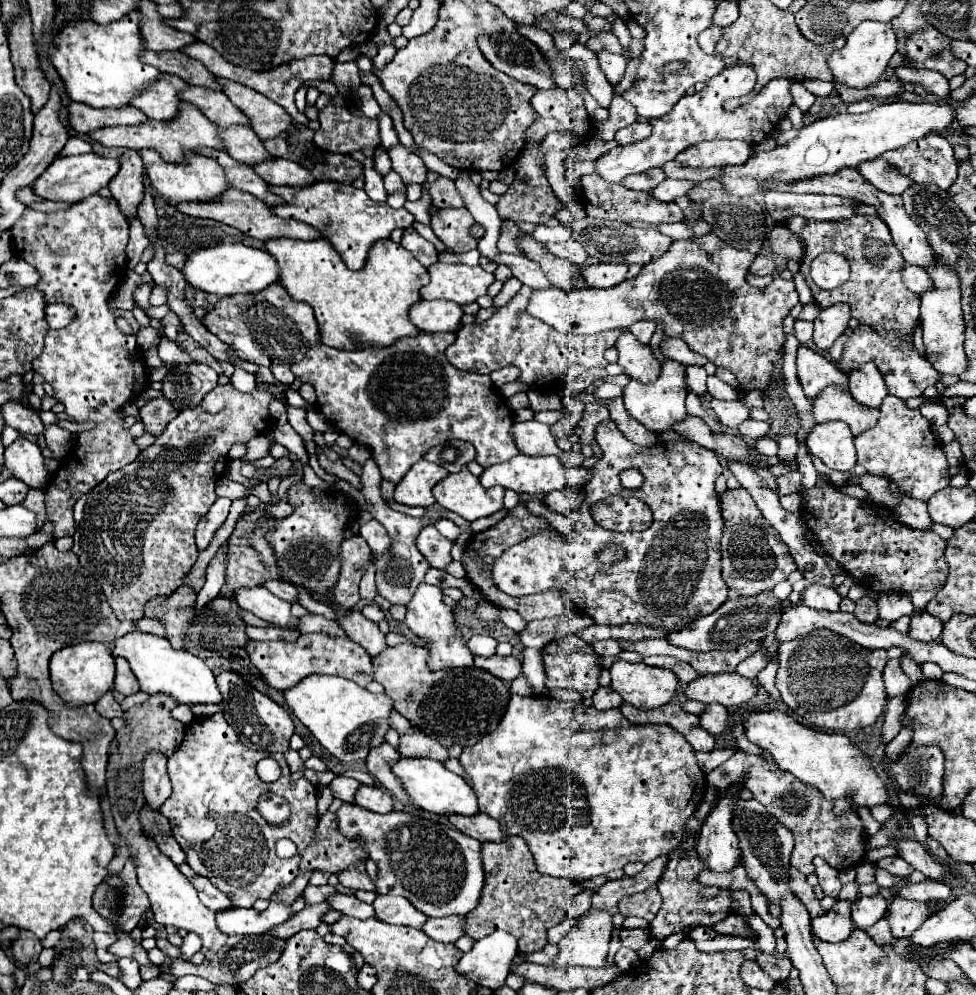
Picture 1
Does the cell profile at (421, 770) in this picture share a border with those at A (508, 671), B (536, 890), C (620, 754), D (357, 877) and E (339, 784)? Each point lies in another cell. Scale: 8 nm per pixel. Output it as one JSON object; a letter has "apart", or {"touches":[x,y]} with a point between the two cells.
{"A":"apart","B":"apart","C":{"touches":[473,792]},"D":"apart","E":"apart"}

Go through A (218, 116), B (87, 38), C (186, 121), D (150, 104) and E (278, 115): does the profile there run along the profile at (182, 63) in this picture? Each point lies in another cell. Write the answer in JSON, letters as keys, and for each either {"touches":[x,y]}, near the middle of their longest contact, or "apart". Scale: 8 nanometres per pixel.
{"A":{"touches":[206,87]},"B":{"touches":[149,64]},"C":"apart","D":{"touches":[178,77]},"E":{"touches":[220,84]}}

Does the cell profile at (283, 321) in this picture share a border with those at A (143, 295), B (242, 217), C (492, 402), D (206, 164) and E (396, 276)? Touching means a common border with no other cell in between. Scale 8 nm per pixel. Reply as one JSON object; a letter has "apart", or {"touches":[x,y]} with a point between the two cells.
{"A":"apart","B":"apart","C":{"touches":[305,353]},"D":"apart","E":{"touches":[307,304]}}

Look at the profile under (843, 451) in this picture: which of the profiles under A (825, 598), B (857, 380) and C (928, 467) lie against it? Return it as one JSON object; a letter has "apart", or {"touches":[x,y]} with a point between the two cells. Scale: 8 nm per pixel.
{"A":"apart","B":"apart","C":{"touches":[855,449]}}

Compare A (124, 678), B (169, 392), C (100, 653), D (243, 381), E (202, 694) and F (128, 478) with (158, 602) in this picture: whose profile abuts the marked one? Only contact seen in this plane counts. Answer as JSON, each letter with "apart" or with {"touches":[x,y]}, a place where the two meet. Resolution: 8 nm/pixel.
{"A":"apart","B":"apart","C":"apart","D":"apart","E":{"touches":[173,645]},"F":{"touches":[148,600]}}

